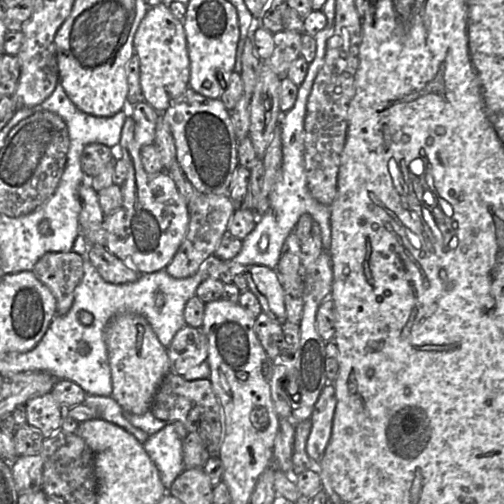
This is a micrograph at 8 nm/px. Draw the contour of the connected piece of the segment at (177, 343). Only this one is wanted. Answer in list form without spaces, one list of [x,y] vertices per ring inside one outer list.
[[[185,325],[174,336],[167,348],[170,373],[184,376],[185,373],[208,357],[208,339],[202,328]]]

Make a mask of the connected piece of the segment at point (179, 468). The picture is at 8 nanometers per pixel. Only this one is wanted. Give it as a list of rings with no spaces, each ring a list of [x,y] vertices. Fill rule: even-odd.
[[[173,423],[149,436],[144,444],[145,451],[157,467],[161,482],[170,491],[173,482],[186,470],[183,461],[183,440]]]

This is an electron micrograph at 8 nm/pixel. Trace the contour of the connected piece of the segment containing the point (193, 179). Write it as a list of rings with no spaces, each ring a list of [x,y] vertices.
[[[188,88],[161,115],[170,126],[177,162],[195,191],[202,194],[228,195],[235,170],[239,166],[238,141],[230,111],[222,101],[219,98],[204,97]]]

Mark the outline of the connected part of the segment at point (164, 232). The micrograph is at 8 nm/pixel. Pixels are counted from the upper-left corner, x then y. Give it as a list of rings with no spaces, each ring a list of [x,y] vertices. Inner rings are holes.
[[[131,115],[125,119],[120,147],[122,160],[127,167],[127,178],[122,190],[122,205],[109,216],[105,216],[102,227],[105,230],[107,250],[137,272],[149,274],[164,270],[173,259],[188,231],[188,203],[166,171],[148,174],[141,161],[141,147],[134,138],[134,120]]]

